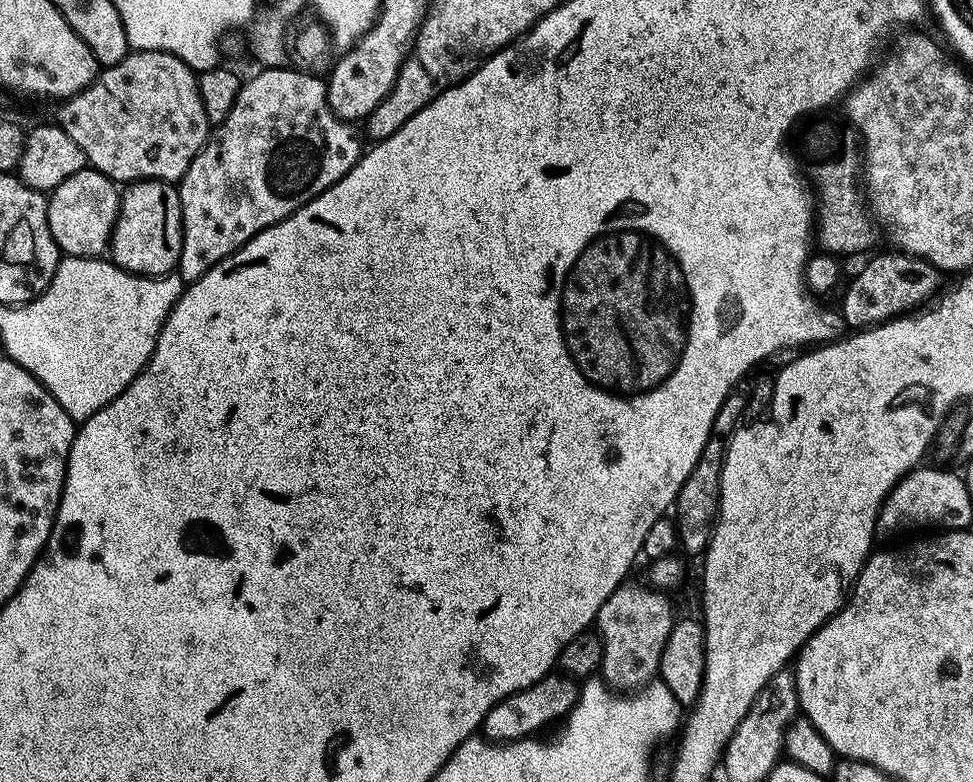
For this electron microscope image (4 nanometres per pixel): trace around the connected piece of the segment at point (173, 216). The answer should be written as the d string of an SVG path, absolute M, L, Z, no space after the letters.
M134 180L121 191L120 213L110 241L112 263L134 276L167 276L179 269L183 241L182 202L175 183Z

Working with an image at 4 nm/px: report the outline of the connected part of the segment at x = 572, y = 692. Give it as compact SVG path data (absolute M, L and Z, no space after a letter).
M549 674L542 677L538 682L534 682L534 686L526 686L526 690L518 690L493 706L482 725L483 739L497 744L510 744L513 740L526 740L543 733L540 731L547 724L555 725L563 721L568 711L580 699L580 689L581 685L571 676Z

